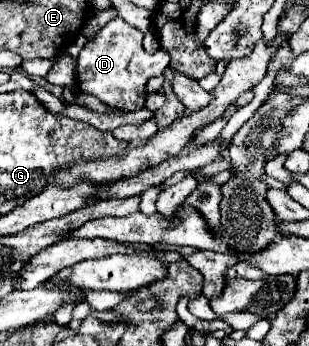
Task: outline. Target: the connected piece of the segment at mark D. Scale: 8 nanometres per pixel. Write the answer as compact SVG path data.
M112 19L94 41L86 43L78 55L78 91L84 95L94 95L100 103L120 111L142 109L146 103L146 81L154 75L162 75L170 65L170 57L164 49L146 53L142 39L144 35L124 19Z

